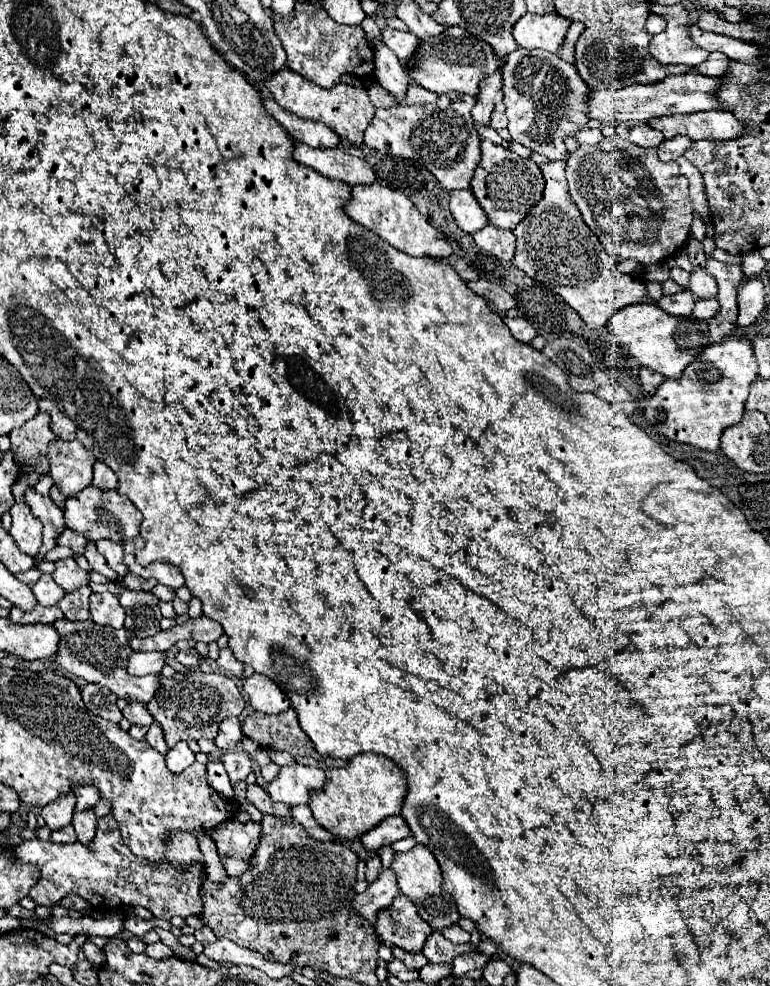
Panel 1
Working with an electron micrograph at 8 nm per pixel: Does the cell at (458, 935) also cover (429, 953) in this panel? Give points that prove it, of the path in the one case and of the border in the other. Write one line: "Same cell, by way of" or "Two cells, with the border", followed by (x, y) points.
Two cells, with the border (440, 931), (441, 934), (452, 943), (469, 944)

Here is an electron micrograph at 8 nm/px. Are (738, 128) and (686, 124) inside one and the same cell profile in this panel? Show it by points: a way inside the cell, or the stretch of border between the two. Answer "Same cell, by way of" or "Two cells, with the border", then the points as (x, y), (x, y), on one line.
Same cell, by way of (729, 131), (690, 125)

